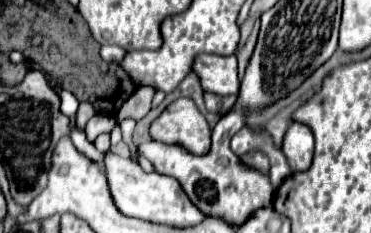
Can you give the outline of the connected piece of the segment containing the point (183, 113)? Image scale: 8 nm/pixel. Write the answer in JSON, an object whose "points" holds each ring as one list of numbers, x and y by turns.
{"points":[[181,97,151,123,149,135,153,141,181,145,193,155,207,155,211,147,211,129,191,99]]}

